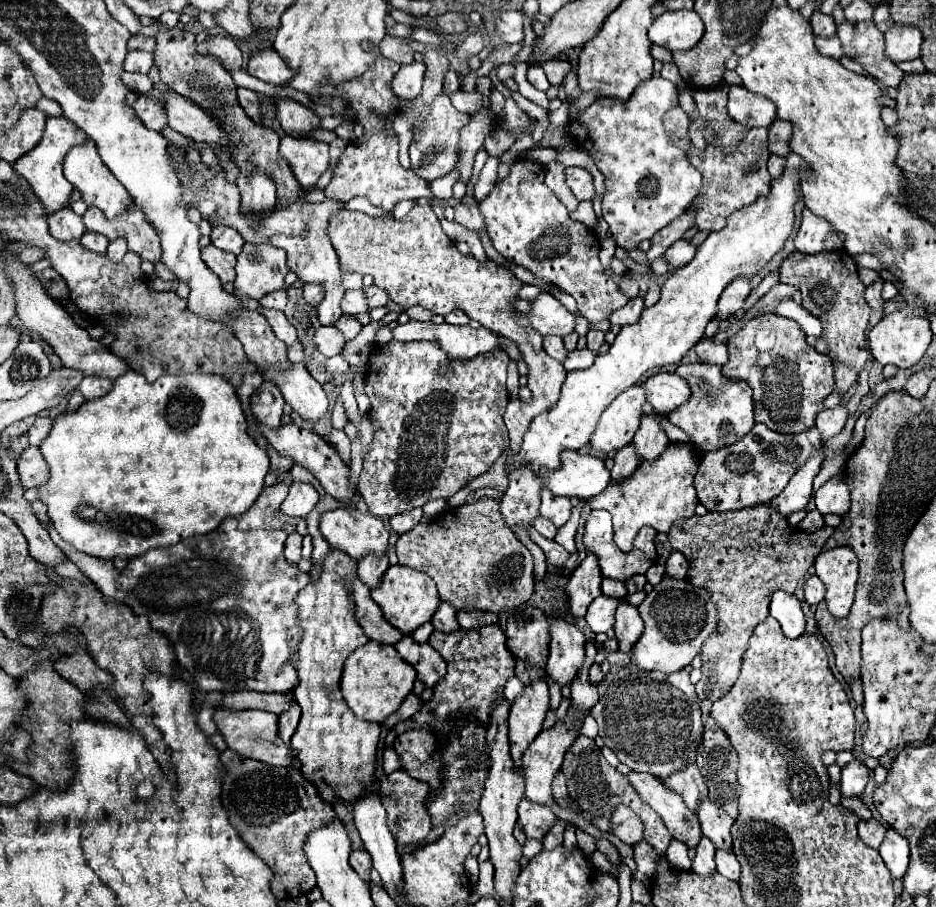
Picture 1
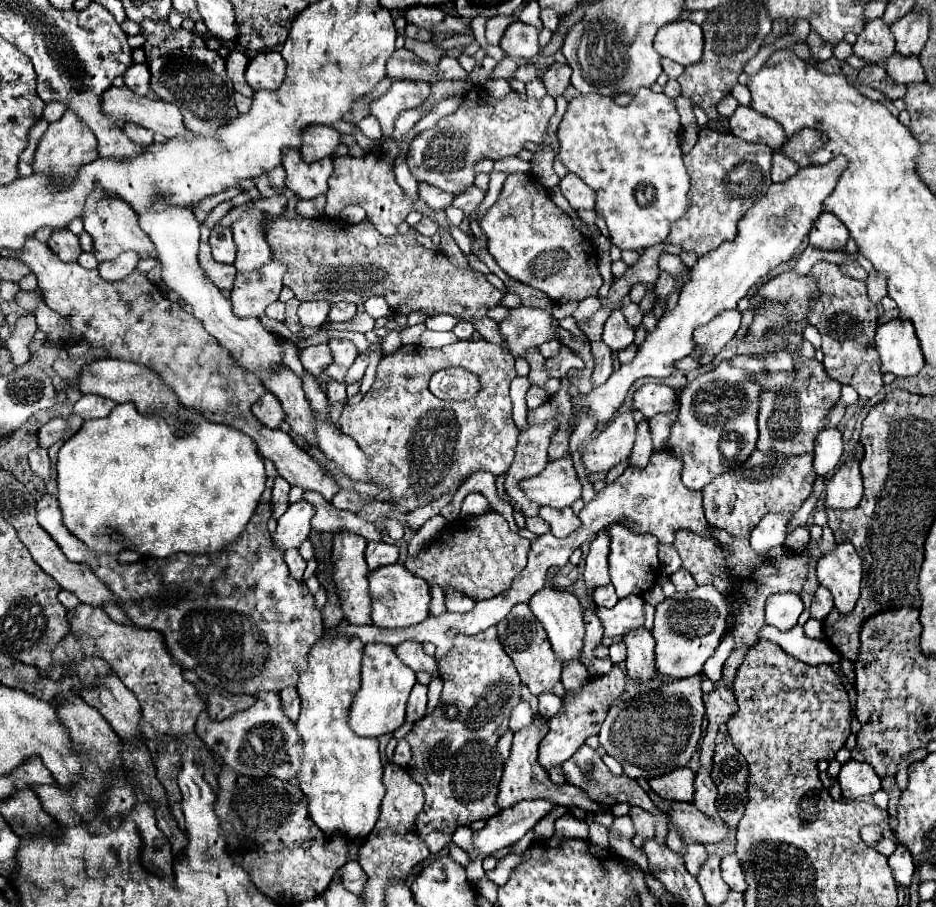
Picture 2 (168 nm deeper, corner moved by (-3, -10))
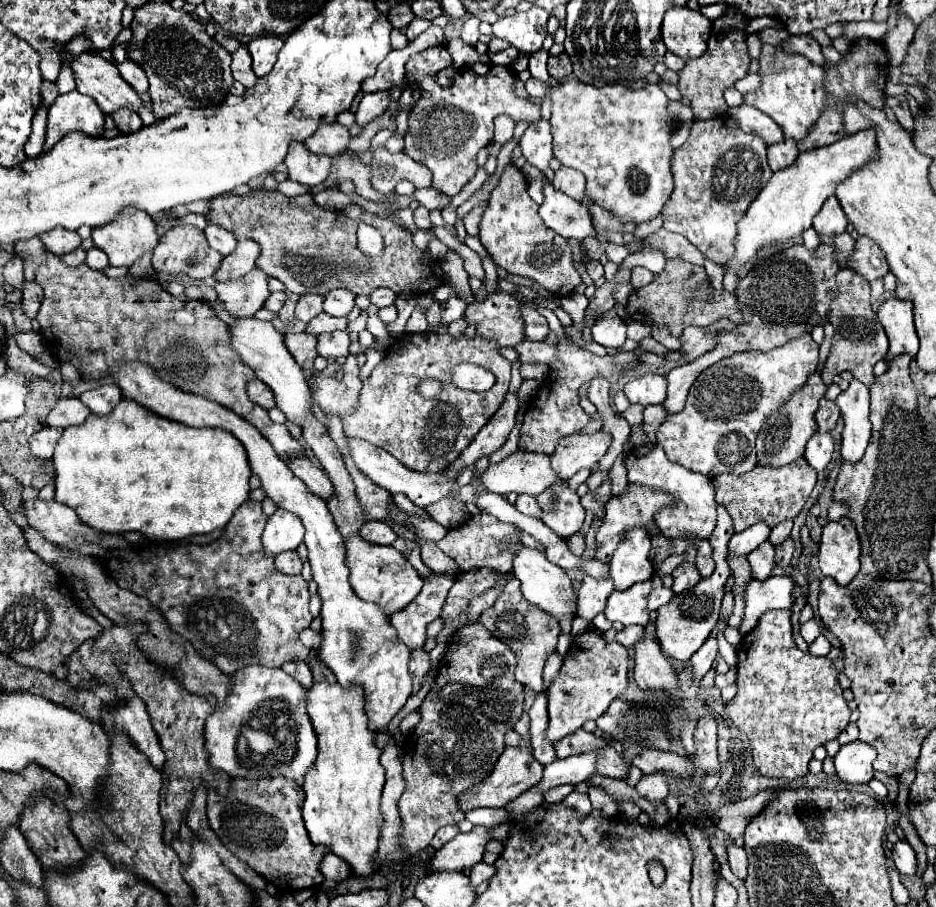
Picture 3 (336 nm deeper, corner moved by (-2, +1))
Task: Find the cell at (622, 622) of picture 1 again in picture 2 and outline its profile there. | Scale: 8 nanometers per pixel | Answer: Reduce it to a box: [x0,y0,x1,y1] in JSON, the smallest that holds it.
[624,629,654,681]

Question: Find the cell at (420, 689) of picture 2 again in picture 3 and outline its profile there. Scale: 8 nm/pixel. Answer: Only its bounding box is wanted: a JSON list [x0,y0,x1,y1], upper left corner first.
[409,648,429,682]

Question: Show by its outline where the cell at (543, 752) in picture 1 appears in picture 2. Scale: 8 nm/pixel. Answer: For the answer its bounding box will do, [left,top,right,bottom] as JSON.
[538,665,624,773]

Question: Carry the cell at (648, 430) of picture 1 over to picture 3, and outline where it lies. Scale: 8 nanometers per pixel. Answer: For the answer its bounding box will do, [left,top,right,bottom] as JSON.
[663,244,841,414]

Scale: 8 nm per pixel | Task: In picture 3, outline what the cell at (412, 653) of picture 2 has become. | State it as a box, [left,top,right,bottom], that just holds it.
[389,572,457,650]

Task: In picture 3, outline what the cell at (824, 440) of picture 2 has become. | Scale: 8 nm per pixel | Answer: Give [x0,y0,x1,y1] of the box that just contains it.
[805,432,835,472]

